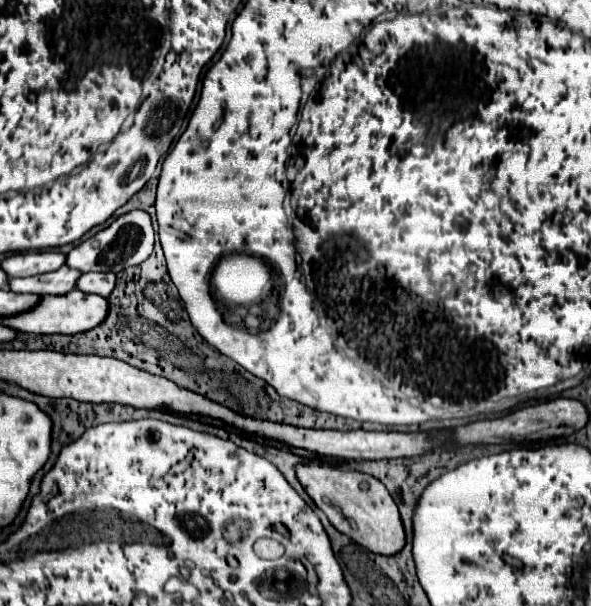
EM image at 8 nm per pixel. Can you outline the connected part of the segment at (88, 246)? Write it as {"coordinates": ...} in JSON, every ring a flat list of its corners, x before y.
{"coordinates":[[131,210,119,216,111,226,99,230,95,236,75,246,67,256,67,264,81,272,115,272,117,274,129,266,139,266,141,262,145,262,153,252,153,244,155,244,155,232,153,232,151,216,145,210]]}

